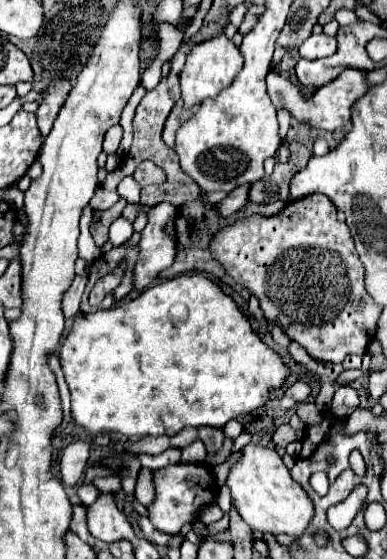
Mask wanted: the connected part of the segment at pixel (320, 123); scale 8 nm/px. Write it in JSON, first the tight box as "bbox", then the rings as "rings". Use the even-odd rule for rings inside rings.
{"bbox":[267,68,369,132],"rings":[[[347,68],[345,72],[341,72],[341,76],[337,76],[337,80],[331,80],[329,84],[317,88],[309,96],[303,94],[301,88],[291,84],[285,76],[281,76],[277,72],[269,72],[267,74],[267,92],[269,92],[269,98],[271,98],[271,102],[273,102],[273,106],[277,110],[285,108],[301,124],[309,124],[313,128],[329,130],[329,132],[343,130],[343,128],[349,126],[349,122],[351,122],[349,110],[351,110],[353,102],[359,100],[367,90],[369,90],[369,86],[365,84],[365,72],[355,70],[355,68]]]}

